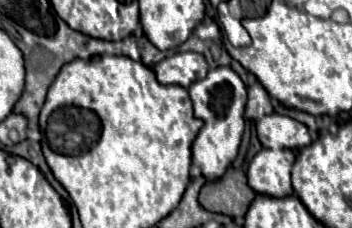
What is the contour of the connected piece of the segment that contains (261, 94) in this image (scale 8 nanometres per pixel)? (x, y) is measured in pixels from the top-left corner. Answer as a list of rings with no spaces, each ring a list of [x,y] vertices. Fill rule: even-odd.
[[[260,81],[248,87],[248,103],[246,103],[246,117],[248,119],[260,119],[266,113],[272,113],[272,103],[270,95],[262,87]]]

